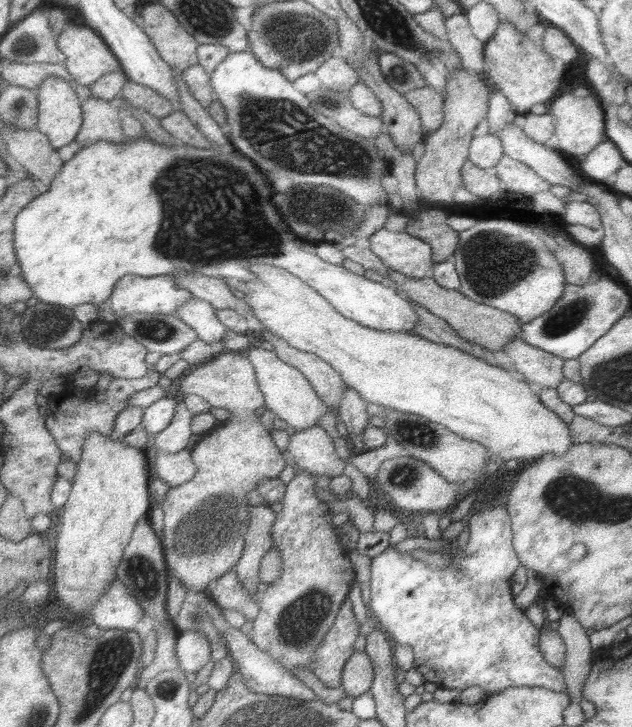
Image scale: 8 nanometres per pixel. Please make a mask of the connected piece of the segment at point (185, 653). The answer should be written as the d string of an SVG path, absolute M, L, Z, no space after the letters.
M181 632L177 634L175 654L181 672L197 674L211 660L211 646L201 632Z

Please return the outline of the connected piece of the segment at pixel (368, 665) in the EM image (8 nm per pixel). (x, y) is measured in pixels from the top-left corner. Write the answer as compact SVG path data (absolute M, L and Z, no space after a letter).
M353 652L341 674L341 688L347 692L347 698L355 700L359 694L371 690L373 678L375 670L371 658L365 652Z

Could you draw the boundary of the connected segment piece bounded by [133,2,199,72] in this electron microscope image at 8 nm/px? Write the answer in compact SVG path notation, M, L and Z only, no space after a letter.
M147 4L141 12L133 12L141 24L141 30L151 38L159 58L163 58L175 72L199 64L197 48L199 42L187 34L181 22L161 4Z

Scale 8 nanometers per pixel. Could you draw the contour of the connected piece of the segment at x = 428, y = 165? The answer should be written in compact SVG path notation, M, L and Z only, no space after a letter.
M453 70L445 82L445 96L443 96L443 124L429 134L423 142L425 154L415 170L415 184L419 188L421 200L431 204L453 204L453 194L463 188L461 168L469 158L469 144L473 140L473 130L477 122L487 118L489 112L489 96L493 92L491 84L477 74L465 70Z

